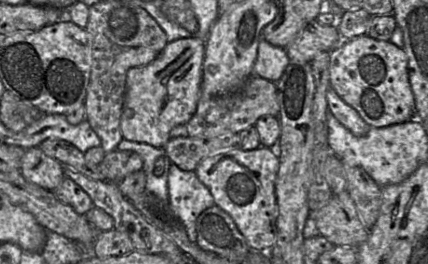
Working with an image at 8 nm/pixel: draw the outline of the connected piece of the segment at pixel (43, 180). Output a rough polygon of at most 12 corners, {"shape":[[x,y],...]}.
{"shape":[[39,147],[25,150],[20,171],[28,182],[54,191],[64,166]]}

